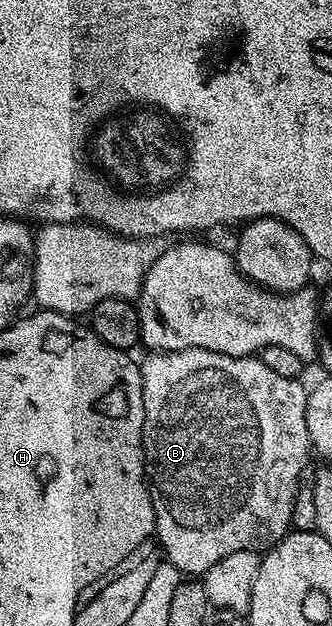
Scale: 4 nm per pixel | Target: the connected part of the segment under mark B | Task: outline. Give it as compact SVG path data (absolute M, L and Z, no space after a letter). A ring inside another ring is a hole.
M182 349L181 351L173 351L165 353L162 351L151 351L146 354L147 358L142 358L141 368L143 371L143 459L145 462L145 480L151 491L151 502L153 503L153 511L155 512L155 535L159 538L161 553L166 560L173 563L173 567L177 567L180 574L183 575L202 575L209 571L209 567L213 567L213 563L221 563L221 559L225 559L225 555L233 555L233 551L253 551L262 554L264 551L271 549L280 539L287 536L292 528L291 516L293 515L293 499L295 492L299 490L299 476L301 471L308 468L309 461L307 456L312 456L311 436L309 435L309 427L305 419L305 411L307 410L308 390L303 389L303 381L294 377L286 377L285 375L277 375L270 367L265 367L265 363L260 361L258 356L249 357L230 357L229 355L221 355L217 351L205 351L204 349Z

